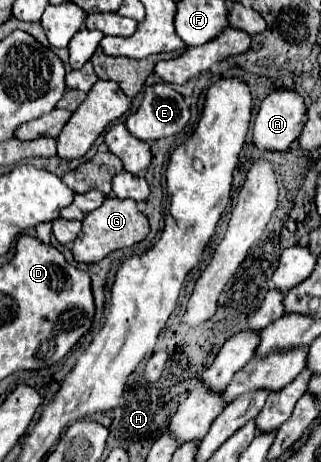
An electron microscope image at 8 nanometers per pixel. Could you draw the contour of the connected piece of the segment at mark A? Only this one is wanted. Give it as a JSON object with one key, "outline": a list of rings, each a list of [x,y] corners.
{"outline":[[[275,91],[267,95],[253,125],[253,143],[261,153],[287,151],[299,137],[305,121],[303,97],[295,91]]]}

